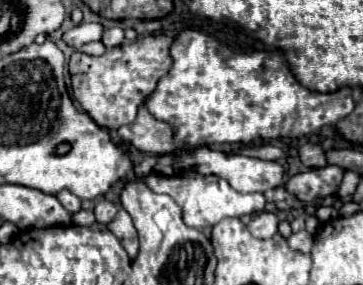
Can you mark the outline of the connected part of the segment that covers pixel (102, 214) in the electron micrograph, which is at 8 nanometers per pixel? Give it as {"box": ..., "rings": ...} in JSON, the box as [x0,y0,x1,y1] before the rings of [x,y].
{"box":[94,199,118,223],"rings":[[[98,199],[94,213],[96,213],[96,221],[98,223],[110,223],[114,219],[114,215],[118,213],[118,209],[116,209],[116,205],[112,201]]]}

